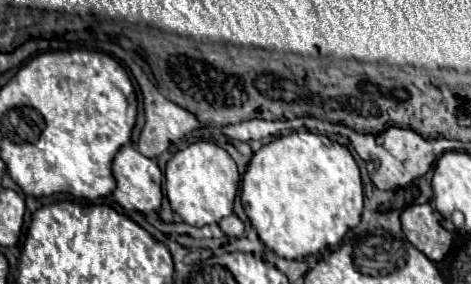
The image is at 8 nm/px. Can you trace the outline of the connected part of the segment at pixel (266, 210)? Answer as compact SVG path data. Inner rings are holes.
M294 131L262 145L248 163L240 195L260 241L284 259L338 245L348 229L360 223L362 197L360 169L350 151L310 131Z

